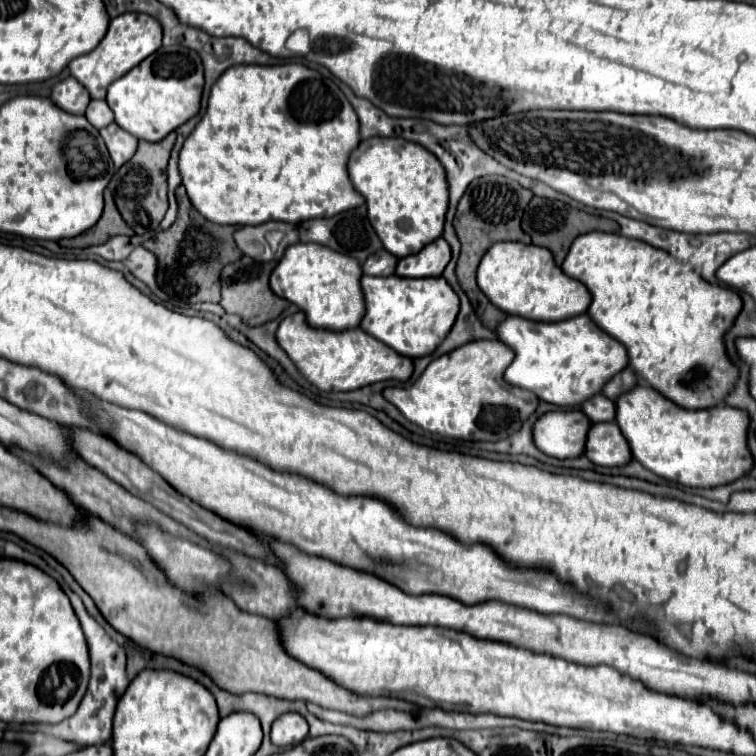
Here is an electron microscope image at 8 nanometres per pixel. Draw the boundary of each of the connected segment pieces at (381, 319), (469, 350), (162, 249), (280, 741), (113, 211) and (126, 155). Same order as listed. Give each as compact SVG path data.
M363 276L361 290L365 296L365 316L361 328L393 348L401 356L419 358L431 354L451 330L459 312L459 298L445 278L375 278Z
M475 340L435 358L409 388L385 388L383 398L391 402L409 422L419 428L463 440L503 440L521 428L535 412L535 394L503 382L503 370L513 352L499 340Z
M177 188L177 202L179 214L171 228L159 232L153 240L143 242L147 250L151 250L157 258L157 284L159 288L181 302L195 304L195 302L219 302L219 276L225 264L239 260L243 254L239 252L233 232L235 226L219 226L205 220L189 202L185 188Z
M289 712L279 716L273 726L271 726L271 742L275 746L295 746L299 742L303 742L303 738L307 736L309 726L305 722L305 718L301 714Z
M111 190L105 192L105 212L101 216L101 220L89 228L87 232L79 234L77 238L71 238L71 240L65 240L63 244L65 246L79 246L79 248L85 248L85 246L93 246L93 244L101 244L105 240L109 240L113 234L125 234L125 236L133 236L133 230L125 224L125 220L119 216L119 210L115 208L115 202L113 202L113 194Z
M115 122L109 124L107 128L101 130L101 136L105 140L105 146L111 154L111 160L115 164L115 168L119 170L127 160L131 160L131 156L137 150L137 138L131 136L129 132L125 132L123 128L119 128Z

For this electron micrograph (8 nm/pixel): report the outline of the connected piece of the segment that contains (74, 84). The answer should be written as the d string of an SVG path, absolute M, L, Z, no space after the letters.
M69 76L53 86L51 100L65 112L83 114L89 104L89 92L73 76Z

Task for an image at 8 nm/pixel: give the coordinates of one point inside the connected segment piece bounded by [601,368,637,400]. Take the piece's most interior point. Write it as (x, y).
(625, 380)

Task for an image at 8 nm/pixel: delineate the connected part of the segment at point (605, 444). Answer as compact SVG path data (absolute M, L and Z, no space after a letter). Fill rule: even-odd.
M599 422L589 428L583 454L597 466L623 466L633 458L627 440L613 422Z

